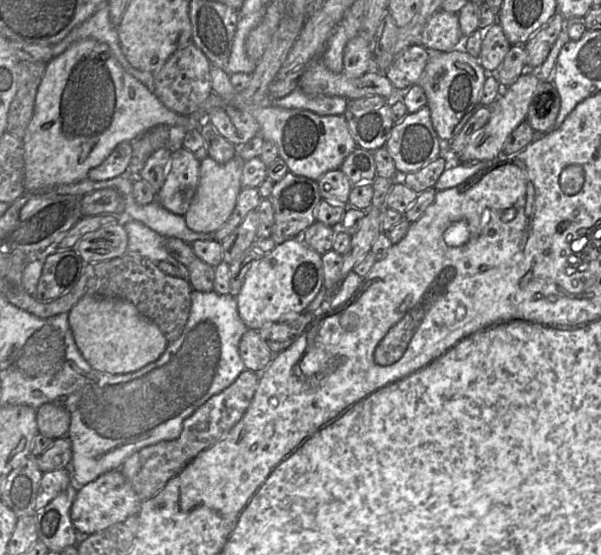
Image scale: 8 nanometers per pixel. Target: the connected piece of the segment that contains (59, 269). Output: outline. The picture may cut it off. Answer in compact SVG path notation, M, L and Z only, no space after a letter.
M76 247L48 253L44 257L34 297L40 301L51 301L67 293L80 279L85 264Z

